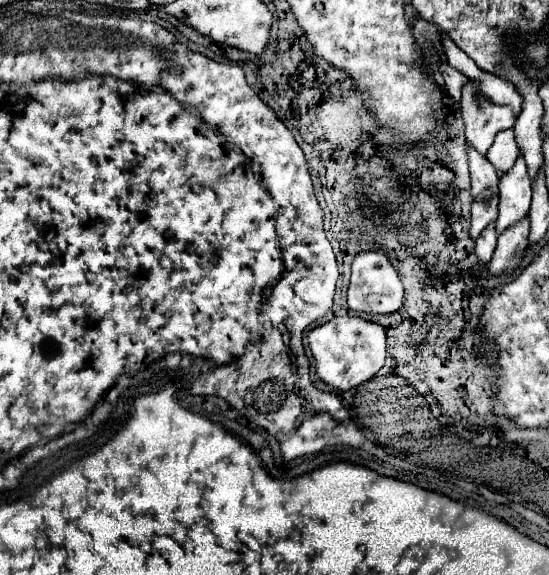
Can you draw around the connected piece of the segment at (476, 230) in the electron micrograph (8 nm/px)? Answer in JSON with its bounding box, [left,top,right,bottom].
[470,196,498,240]

